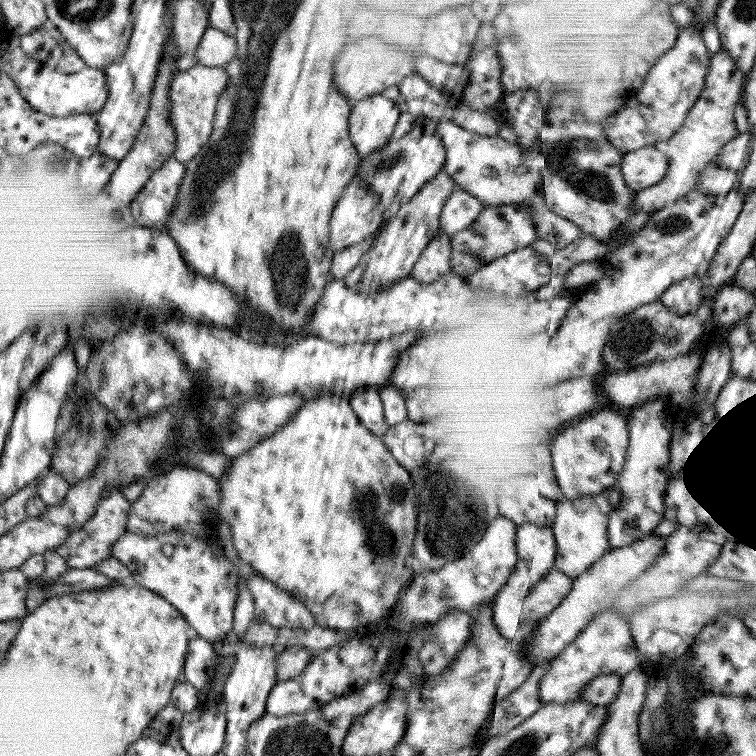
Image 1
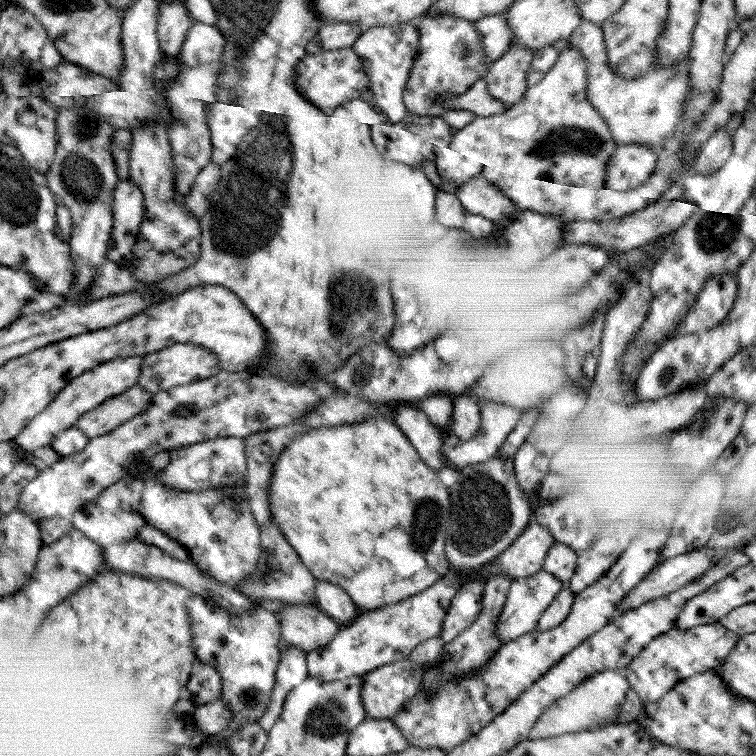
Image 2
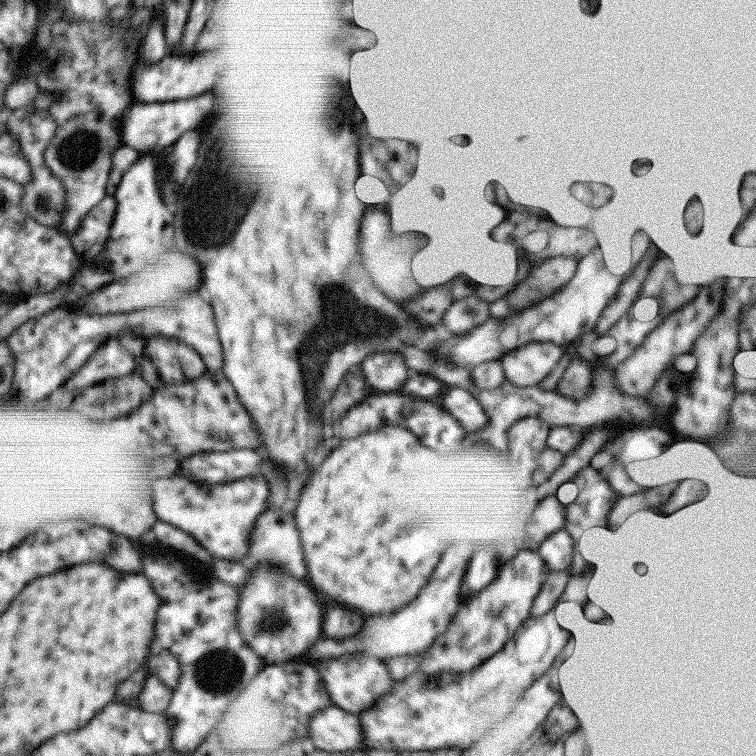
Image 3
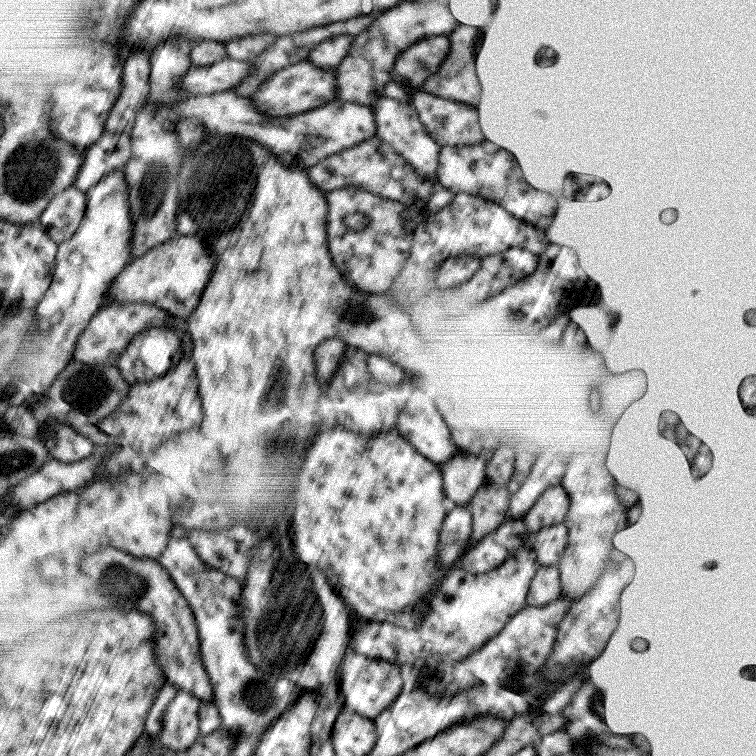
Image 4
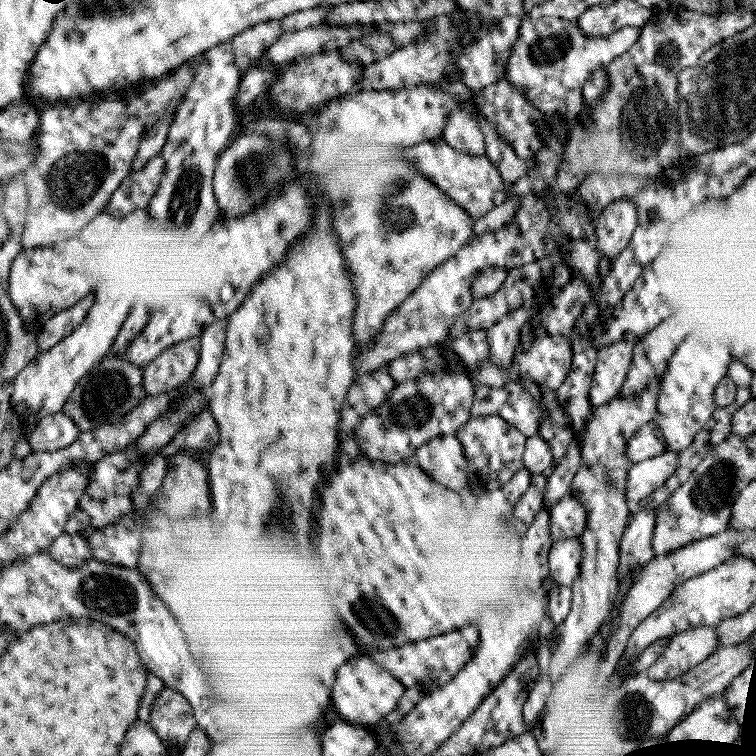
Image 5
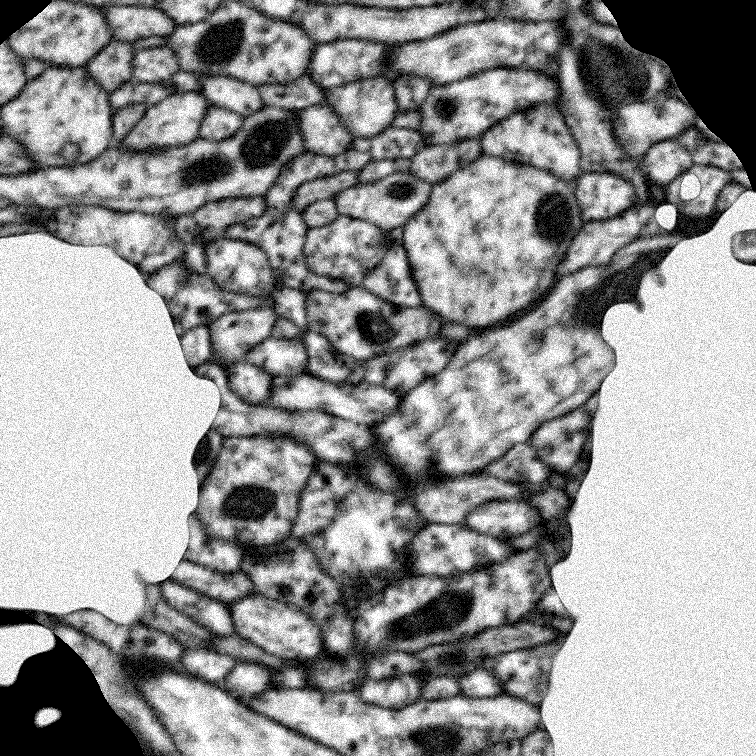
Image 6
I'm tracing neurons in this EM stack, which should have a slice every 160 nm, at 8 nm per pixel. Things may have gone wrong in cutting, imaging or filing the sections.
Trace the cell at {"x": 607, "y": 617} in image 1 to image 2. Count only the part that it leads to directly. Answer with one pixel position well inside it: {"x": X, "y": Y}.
{"x": 598, "y": 702}

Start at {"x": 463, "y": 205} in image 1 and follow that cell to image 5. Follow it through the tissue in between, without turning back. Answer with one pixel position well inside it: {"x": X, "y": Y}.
{"x": 462, "y": 132}

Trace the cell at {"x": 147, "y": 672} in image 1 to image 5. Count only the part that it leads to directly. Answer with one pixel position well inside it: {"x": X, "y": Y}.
{"x": 56, "y": 715}

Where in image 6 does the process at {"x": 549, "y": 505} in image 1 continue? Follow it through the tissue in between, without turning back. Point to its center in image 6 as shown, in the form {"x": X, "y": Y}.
{"x": 367, "y": 106}

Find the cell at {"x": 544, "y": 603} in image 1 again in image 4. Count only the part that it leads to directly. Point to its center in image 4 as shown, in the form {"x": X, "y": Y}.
{"x": 546, "y": 588}

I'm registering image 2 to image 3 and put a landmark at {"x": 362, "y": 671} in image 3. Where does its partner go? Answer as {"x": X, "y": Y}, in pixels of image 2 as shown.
{"x": 379, "y": 670}

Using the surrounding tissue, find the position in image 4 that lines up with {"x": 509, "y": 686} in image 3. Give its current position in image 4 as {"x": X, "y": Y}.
{"x": 500, "y": 670}

